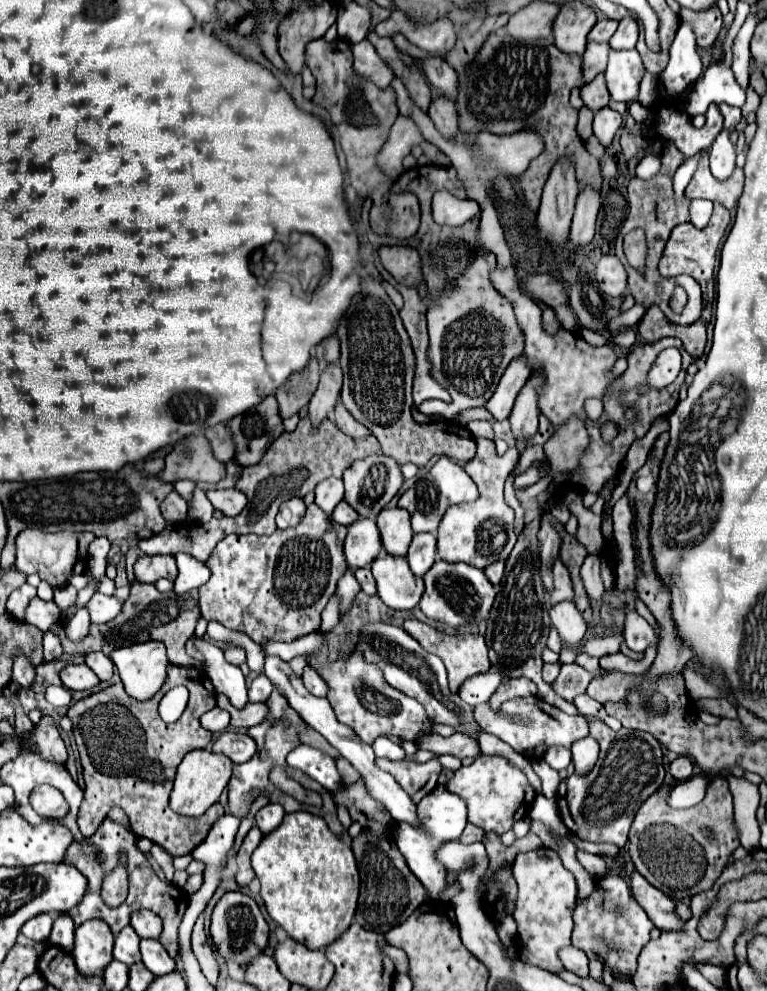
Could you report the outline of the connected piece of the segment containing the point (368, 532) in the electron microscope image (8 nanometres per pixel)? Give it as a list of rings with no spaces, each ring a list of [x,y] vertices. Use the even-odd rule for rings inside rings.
[[[357,519],[357,523],[347,527],[345,539],[345,559],[349,569],[359,569],[369,565],[381,551],[379,529],[373,519]]]

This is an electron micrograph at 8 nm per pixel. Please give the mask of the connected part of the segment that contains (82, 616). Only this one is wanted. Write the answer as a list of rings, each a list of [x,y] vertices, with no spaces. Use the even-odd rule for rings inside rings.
[[[81,607],[67,623],[67,637],[71,641],[79,641],[87,635],[87,631],[89,631],[89,611],[87,607]]]

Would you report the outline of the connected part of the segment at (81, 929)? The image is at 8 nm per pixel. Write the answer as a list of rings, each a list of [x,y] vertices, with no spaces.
[[[101,919],[85,921],[75,929],[73,961],[83,975],[95,975],[113,959],[113,933],[109,925]]]

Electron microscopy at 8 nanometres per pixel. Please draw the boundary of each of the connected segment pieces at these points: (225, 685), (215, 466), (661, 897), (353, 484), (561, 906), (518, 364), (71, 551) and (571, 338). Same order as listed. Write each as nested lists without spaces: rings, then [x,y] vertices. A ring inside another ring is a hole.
[[[197,639],[197,649],[203,653],[209,665],[207,675],[213,681],[215,691],[219,695],[227,695],[233,707],[243,709],[249,703],[249,697],[247,697],[247,685],[241,669],[237,665],[227,663],[223,659],[223,651],[205,639]]]
[[[203,433],[181,439],[173,451],[165,457],[165,469],[159,479],[175,483],[179,479],[191,479],[195,483],[217,483],[225,475],[225,465],[219,463]]]
[[[639,873],[631,875],[631,893],[661,931],[683,931],[685,921],[675,911],[675,901],[647,883]]]
[[[371,455],[367,459],[355,461],[345,473],[345,501],[359,513],[359,517],[375,517],[399,491],[403,483],[403,475],[395,459],[385,455]]]
[[[539,847],[529,853],[519,853],[513,861],[513,875],[519,885],[517,893],[517,907],[513,919],[517,923],[517,941],[519,941],[519,955],[529,965],[541,967],[551,973],[563,971],[563,963],[559,959],[559,949],[569,945],[573,919],[571,909],[577,899],[577,883],[571,871],[567,871],[559,859],[559,855],[547,847]]]
[[[521,355],[521,359],[515,359],[513,363],[509,363],[505,375],[499,381],[497,391],[493,393],[493,397],[487,403],[487,409],[491,411],[491,415],[497,421],[503,421],[509,417],[511,407],[513,407],[521,387],[527,383],[529,377],[531,377],[531,371],[525,363],[525,355]]]
[[[25,529],[17,535],[15,545],[17,545],[15,567],[19,571],[23,571],[25,575],[37,573],[51,587],[63,587],[67,583],[67,579],[73,575],[73,567],[79,559],[77,533],[69,533],[69,531],[45,533],[45,531],[39,531],[39,529]]]
[[[495,267],[493,283],[497,291],[513,303],[517,321],[525,333],[525,355],[531,369],[533,371],[545,369],[547,373],[547,381],[539,399],[541,413],[555,425],[563,425],[569,419],[581,419],[583,423],[587,423],[589,417],[585,413],[585,401],[591,397],[603,399],[603,395],[607,395],[613,381],[621,377],[613,373],[613,365],[617,361],[615,351],[609,345],[603,345],[603,347],[589,345],[583,337],[565,329],[559,329],[553,335],[547,333],[543,327],[539,305],[535,303],[535,299],[525,295],[525,291],[521,291],[515,271],[501,271],[499,267]]]

